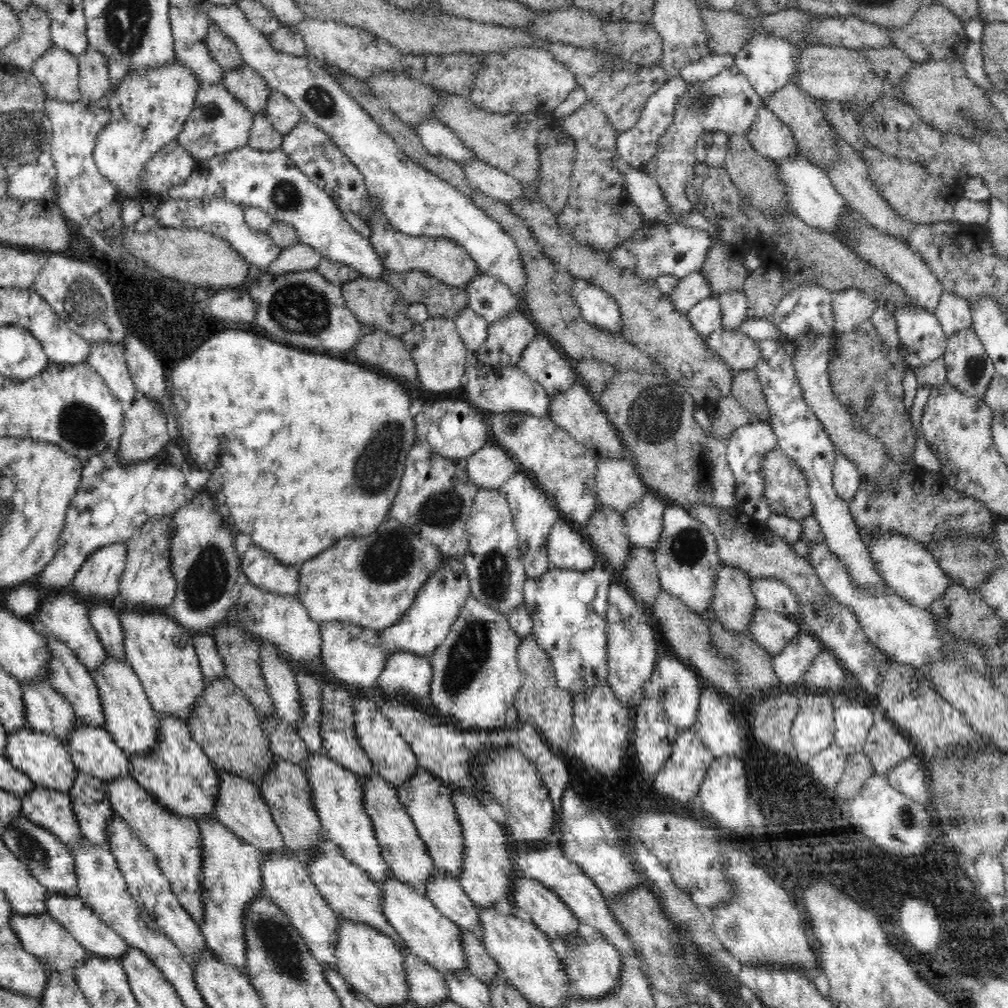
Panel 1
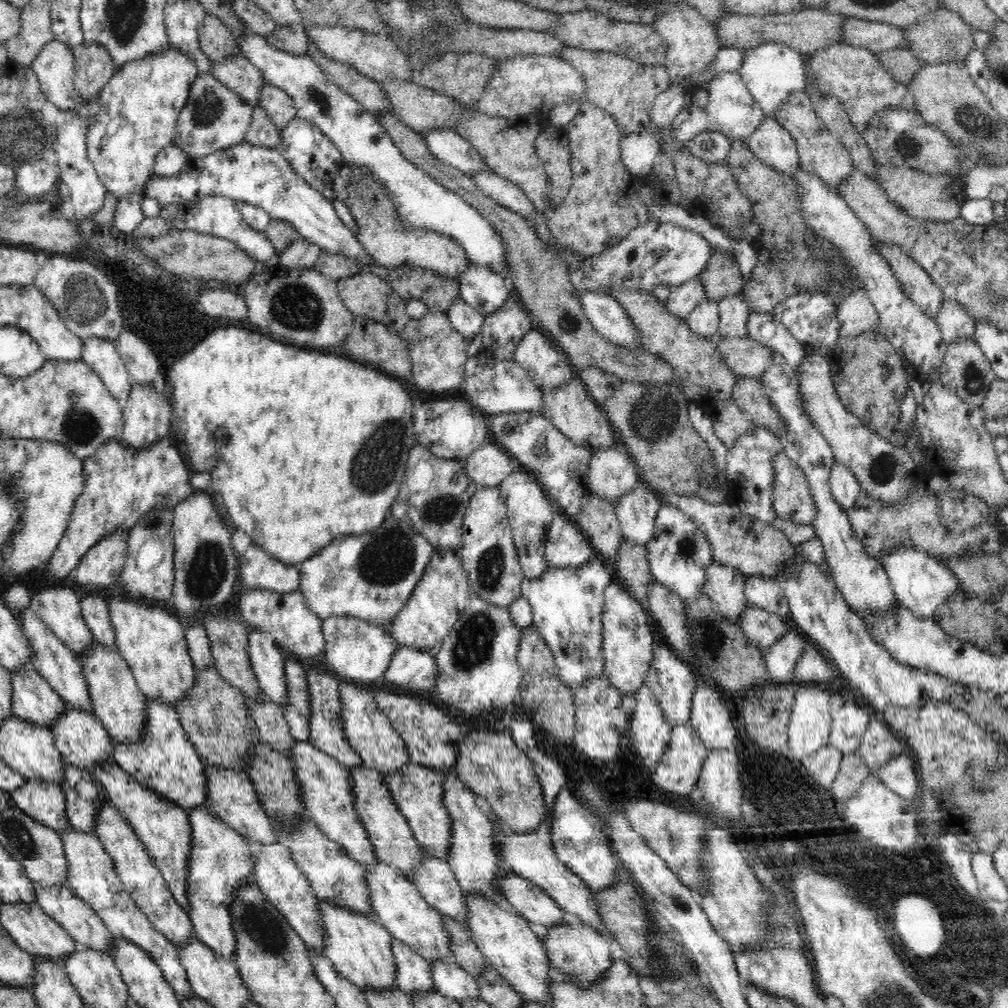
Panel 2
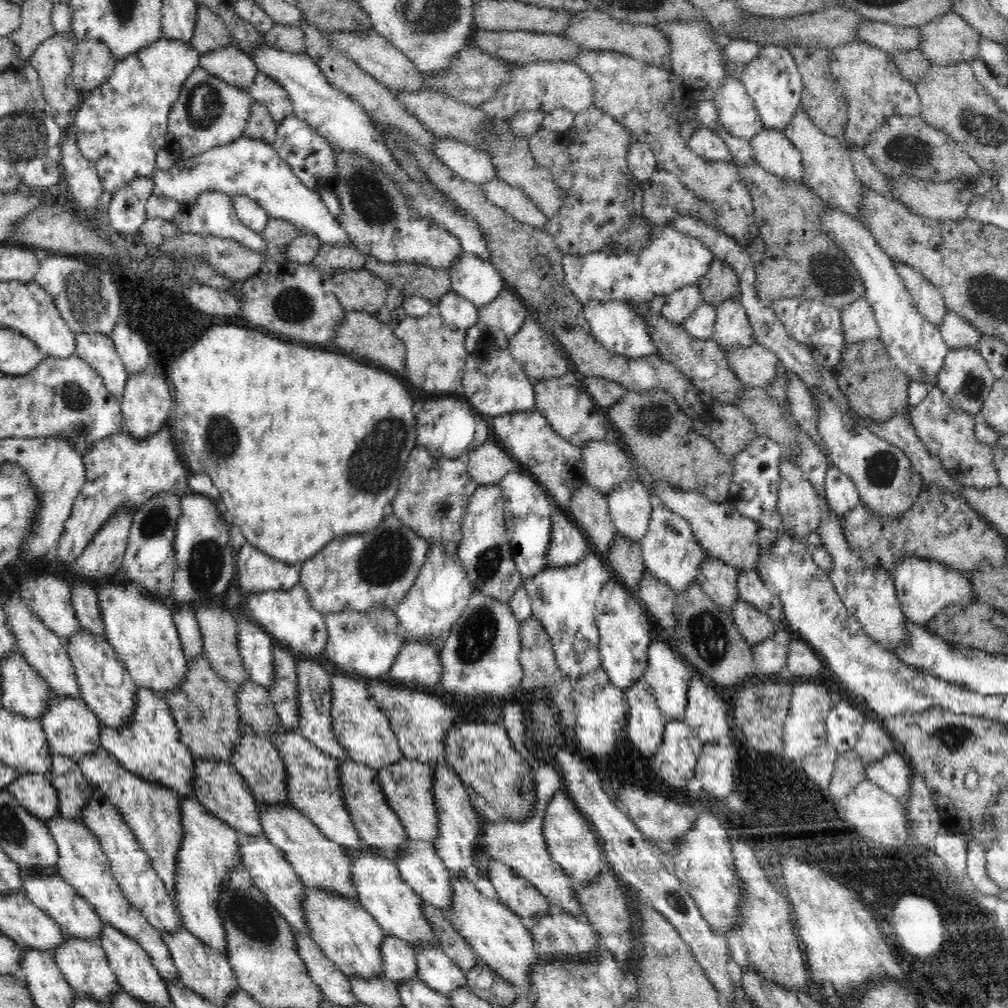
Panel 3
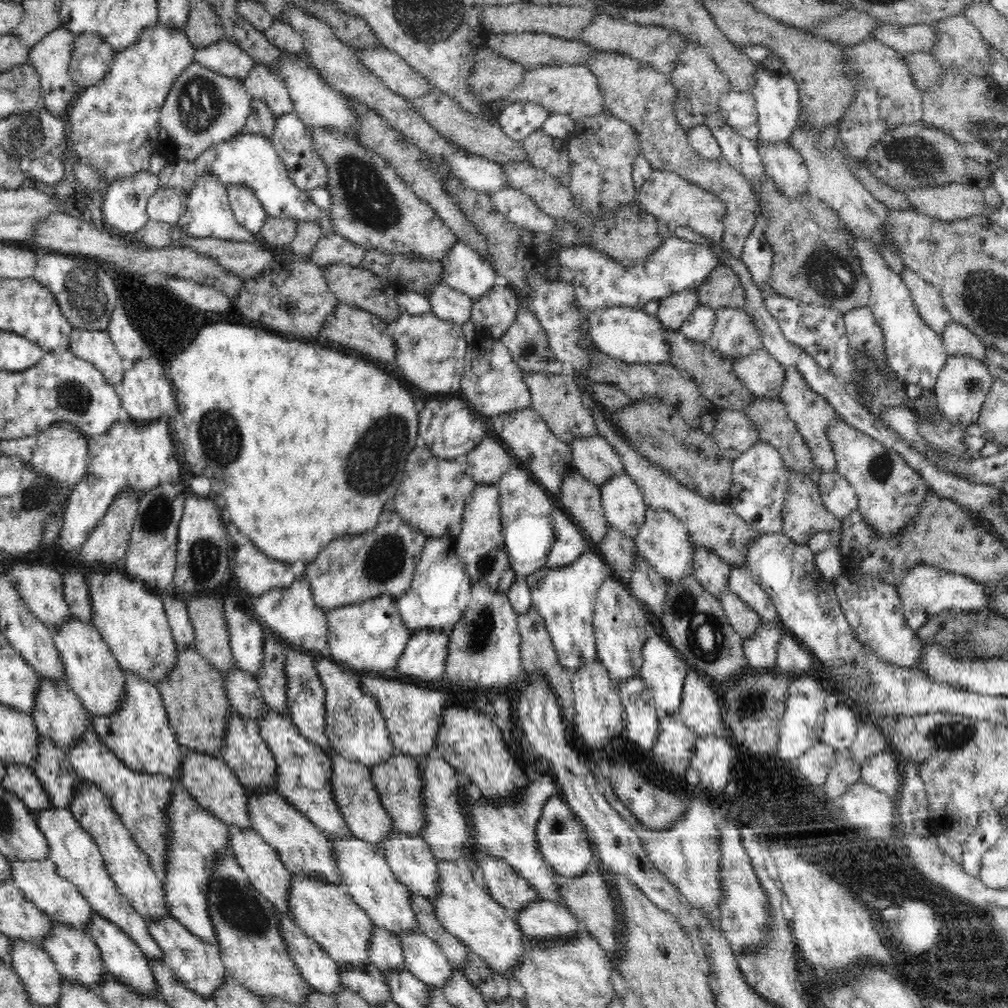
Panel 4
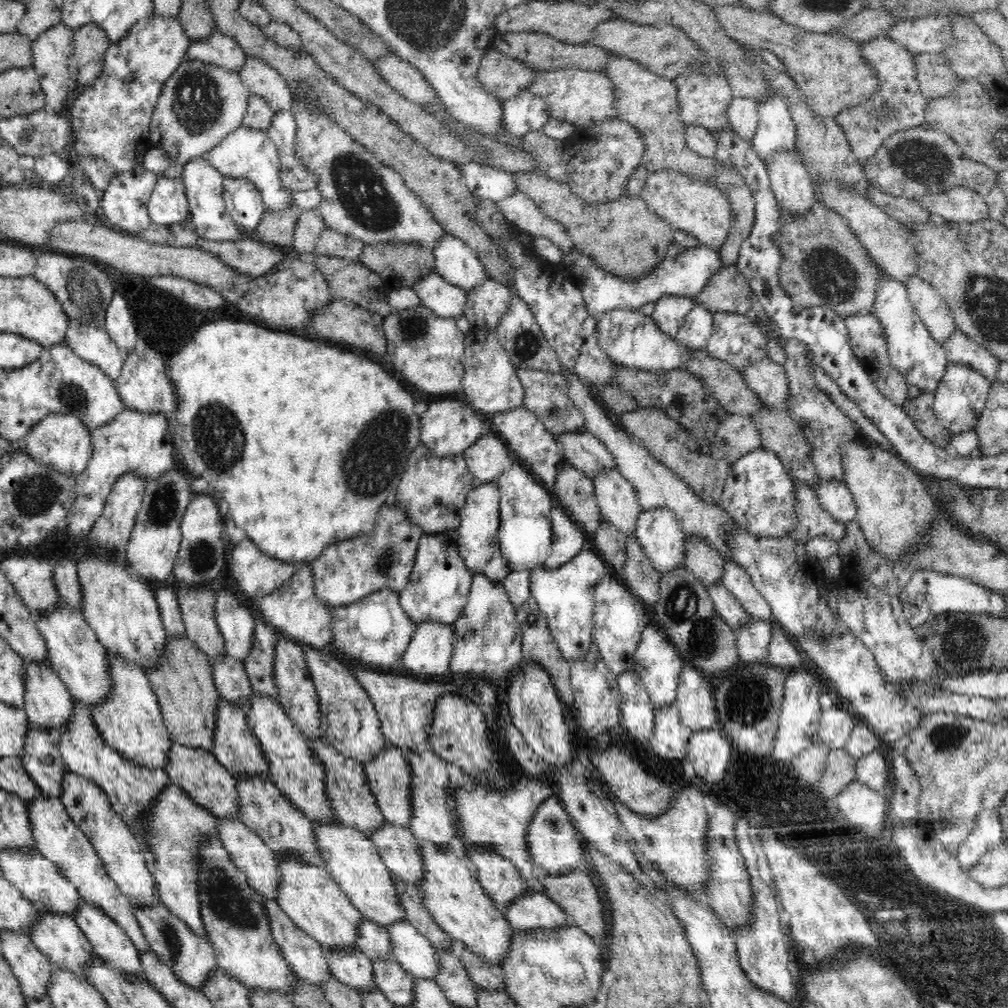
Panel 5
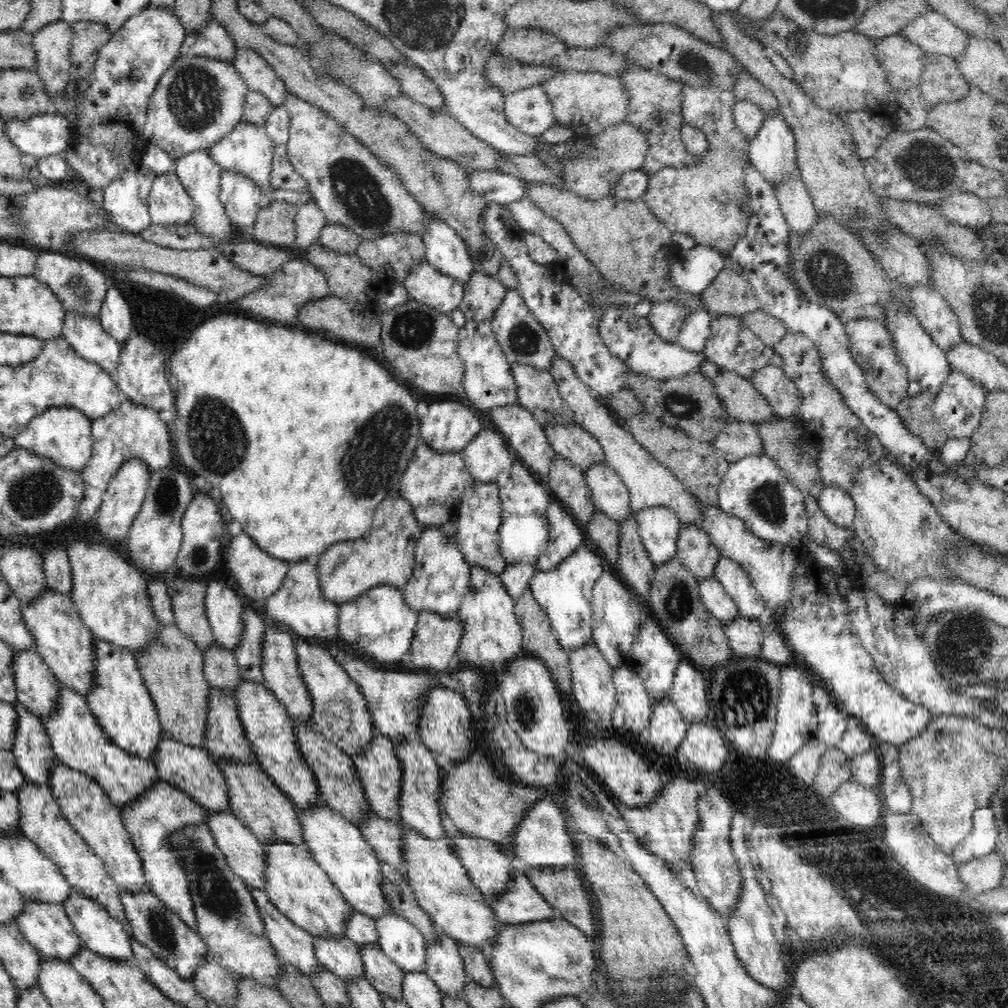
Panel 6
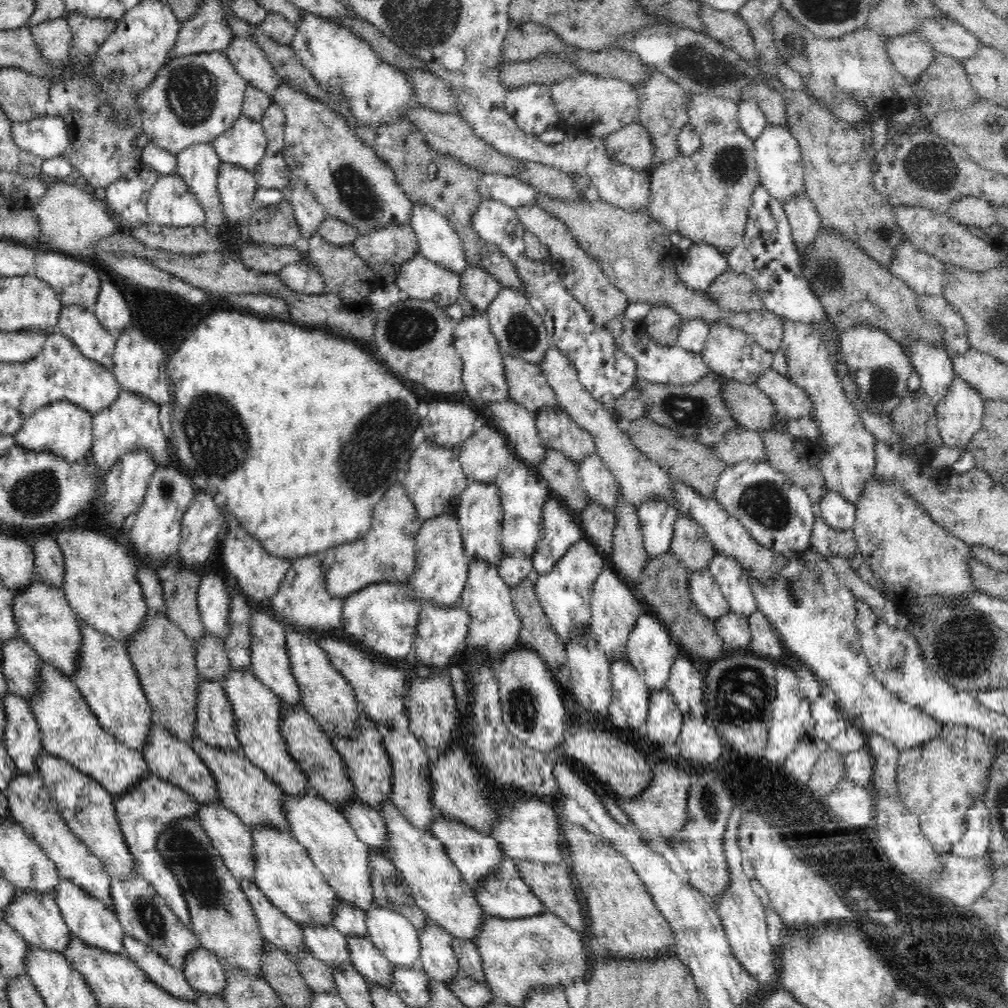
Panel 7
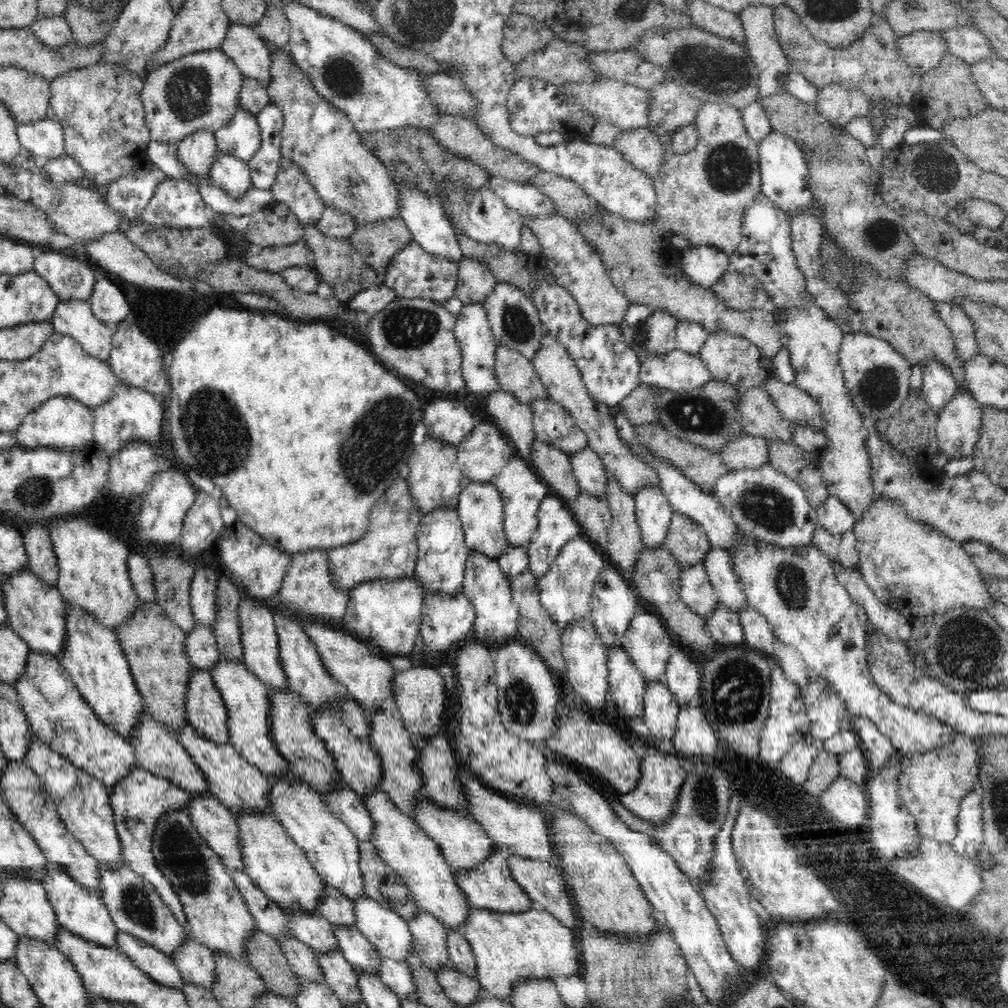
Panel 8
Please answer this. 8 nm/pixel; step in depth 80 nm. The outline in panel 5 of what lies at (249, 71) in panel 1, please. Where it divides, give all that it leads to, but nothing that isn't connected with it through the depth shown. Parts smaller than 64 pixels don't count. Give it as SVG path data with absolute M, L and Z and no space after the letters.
M214 31L203 39L191 40L187 48L188 59L200 59L206 64L239 72L247 59L245 50L222 31Z

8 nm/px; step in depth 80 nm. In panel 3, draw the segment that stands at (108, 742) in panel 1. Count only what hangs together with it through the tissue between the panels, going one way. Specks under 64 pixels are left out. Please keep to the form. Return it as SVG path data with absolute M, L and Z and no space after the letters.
M53 691L53 699L47 711L40 719L48 744L52 750L71 760L80 762L80 758L95 752L101 747L101 722L100 719L87 707L83 699L59 695Z

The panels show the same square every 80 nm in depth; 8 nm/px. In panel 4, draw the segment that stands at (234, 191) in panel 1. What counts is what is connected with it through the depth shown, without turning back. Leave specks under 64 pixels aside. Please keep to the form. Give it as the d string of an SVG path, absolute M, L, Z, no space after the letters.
M242 130L232 138L208 148L196 160L172 159L158 174L160 187L172 187L189 194L194 188L196 176L200 178L204 173L214 175L224 186L234 184L250 187L270 216L290 217L296 219L297 222L316 221L320 225L322 234L337 233L330 224L327 211L310 202L306 190L296 188L288 178L286 165L281 162L280 155L274 148L270 137Z

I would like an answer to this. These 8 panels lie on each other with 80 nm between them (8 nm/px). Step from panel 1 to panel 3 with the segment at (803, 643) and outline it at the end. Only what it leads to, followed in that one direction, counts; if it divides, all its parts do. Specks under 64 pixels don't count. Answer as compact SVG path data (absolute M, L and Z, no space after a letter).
M785 626L779 627L766 640L751 645L752 654L762 676L780 674L784 670L788 643L794 636Z

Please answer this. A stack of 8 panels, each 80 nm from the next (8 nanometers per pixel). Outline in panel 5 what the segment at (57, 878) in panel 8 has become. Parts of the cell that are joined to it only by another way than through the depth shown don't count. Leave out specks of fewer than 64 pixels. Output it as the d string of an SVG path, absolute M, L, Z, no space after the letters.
M86 901L82 902L73 918L92 945L93 954L100 957L108 967L147 980L139 950L112 918Z

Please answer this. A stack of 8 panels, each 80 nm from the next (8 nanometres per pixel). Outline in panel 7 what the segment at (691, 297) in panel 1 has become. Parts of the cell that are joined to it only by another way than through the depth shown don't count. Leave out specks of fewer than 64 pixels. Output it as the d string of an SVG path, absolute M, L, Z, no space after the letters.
M652 307L642 321L649 339L656 345L670 347L677 345L682 318L670 307Z

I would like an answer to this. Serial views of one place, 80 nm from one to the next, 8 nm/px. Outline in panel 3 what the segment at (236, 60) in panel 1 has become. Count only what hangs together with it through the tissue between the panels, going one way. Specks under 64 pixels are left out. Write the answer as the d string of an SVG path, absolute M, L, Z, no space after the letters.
M197 3L197 17L194 27L194 34L191 38L191 46L199 54L215 51L228 43L234 41L225 22L210 7Z

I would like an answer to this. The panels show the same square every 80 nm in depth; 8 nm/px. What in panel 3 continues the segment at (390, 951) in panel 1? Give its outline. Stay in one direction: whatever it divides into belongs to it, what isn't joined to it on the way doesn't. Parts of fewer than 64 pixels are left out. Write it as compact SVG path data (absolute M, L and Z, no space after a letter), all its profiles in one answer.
M304 887L304 916L309 934L340 971L348 978L384 977L380 945L387 933L355 900L326 889Z

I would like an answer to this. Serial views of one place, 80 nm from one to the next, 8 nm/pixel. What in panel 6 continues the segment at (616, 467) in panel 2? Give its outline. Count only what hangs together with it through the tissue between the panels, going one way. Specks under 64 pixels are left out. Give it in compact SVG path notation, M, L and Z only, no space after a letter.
M575 422L544 424L543 428L555 453L568 459L574 466L585 470L592 463L605 463L600 443Z

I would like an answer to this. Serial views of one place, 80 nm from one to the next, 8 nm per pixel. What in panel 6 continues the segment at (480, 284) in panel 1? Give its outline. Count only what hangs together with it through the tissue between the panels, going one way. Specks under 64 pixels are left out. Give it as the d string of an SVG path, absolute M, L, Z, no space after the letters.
M425 214L425 231L422 240L425 258L440 272L468 284L471 274L476 271L464 240L440 217Z

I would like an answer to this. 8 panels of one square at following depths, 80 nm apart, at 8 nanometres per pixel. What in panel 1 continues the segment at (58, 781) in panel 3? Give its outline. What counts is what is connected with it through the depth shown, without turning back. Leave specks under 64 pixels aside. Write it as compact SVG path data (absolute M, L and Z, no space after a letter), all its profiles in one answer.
M78 771L69 796L86 842L109 849L106 826L114 810L108 799L107 784L100 778Z

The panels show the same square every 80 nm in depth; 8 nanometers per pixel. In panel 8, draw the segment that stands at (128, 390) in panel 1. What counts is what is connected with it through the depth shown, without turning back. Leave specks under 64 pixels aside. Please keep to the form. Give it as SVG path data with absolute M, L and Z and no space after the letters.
M60 301L52 324L56 334L68 335L78 341L90 358L109 360L113 331L96 318L88 301Z

